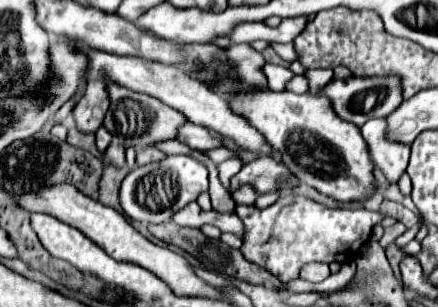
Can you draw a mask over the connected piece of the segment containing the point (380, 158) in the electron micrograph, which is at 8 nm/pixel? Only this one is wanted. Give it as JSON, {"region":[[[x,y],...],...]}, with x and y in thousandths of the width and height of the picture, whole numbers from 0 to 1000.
{"region":[[[842,388],[824,414],[824,433],[842,472],[856,544],[870,550],[888,590],[906,596],[929,550],[938,492],[934,492],[934,472],[888,459],[879,440],[879,414],[884,414],[879,388]]]}

